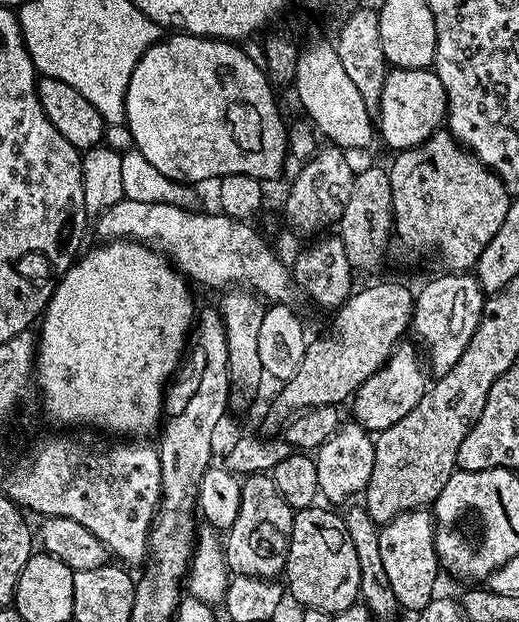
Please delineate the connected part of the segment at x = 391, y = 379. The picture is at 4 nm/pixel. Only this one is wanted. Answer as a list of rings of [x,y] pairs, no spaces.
[[[400,342],[393,349],[384,365],[360,385],[351,399],[354,415],[352,418],[370,433],[378,433],[394,426],[415,407],[426,391],[427,380],[425,381],[425,375],[419,365],[417,351],[413,344],[407,342]]]

